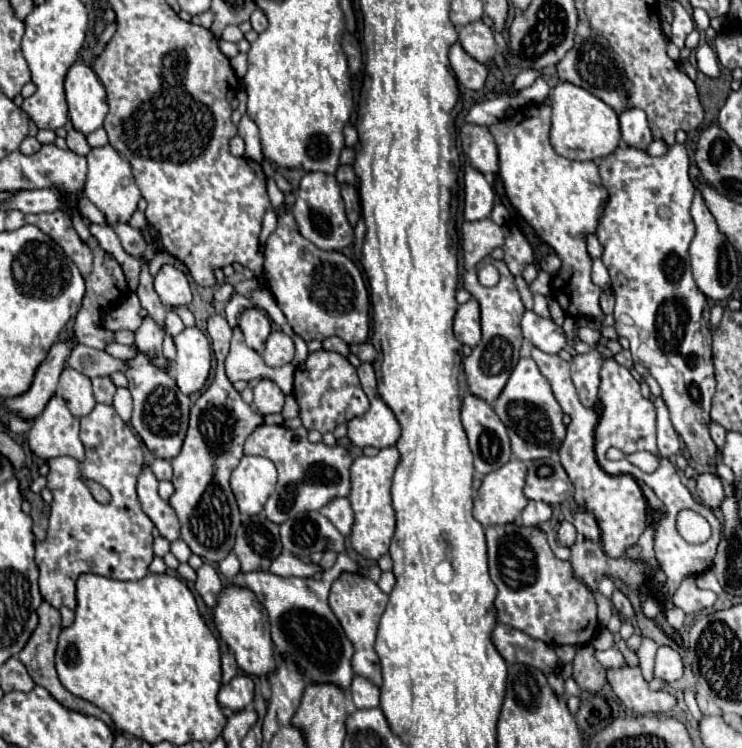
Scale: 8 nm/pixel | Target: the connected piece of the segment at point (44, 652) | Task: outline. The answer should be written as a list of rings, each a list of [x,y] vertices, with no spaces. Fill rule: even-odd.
[[[43,601],[43,605],[39,607],[37,613],[39,613],[39,625],[37,625],[37,629],[33,631],[31,639],[27,641],[27,645],[23,647],[23,651],[19,653],[19,659],[21,659],[23,665],[27,667],[29,675],[33,677],[33,681],[35,681],[37,685],[45,687],[63,707],[67,707],[67,709],[71,709],[71,711],[79,711],[79,713],[83,713],[83,715],[93,715],[93,717],[101,719],[103,723],[107,723],[107,725],[111,727],[113,721],[111,721],[111,717],[109,717],[105,711],[101,711],[99,707],[95,707],[95,705],[89,703],[89,701],[83,701],[83,699],[71,695],[71,693],[61,685],[61,681],[59,681],[59,677],[57,677],[57,671],[55,671],[55,647],[57,647],[57,637],[59,637],[59,633],[61,633],[61,617],[59,617],[59,611],[53,609],[49,603]]]

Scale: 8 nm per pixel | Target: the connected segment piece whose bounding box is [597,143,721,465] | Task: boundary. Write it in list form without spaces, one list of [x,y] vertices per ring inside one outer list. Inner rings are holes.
[[[675,143],[667,155],[663,157],[651,157],[647,155],[645,151],[639,151],[639,149],[633,149],[633,147],[619,147],[617,151],[613,151],[609,157],[603,157],[597,161],[599,165],[599,173],[601,173],[601,179],[603,179],[603,185],[605,189],[609,191],[609,203],[605,207],[605,215],[603,219],[599,221],[599,229],[597,229],[597,239],[601,241],[603,245],[603,263],[605,267],[609,269],[609,275],[611,275],[611,285],[613,285],[613,293],[615,293],[615,329],[619,333],[619,337],[627,337],[629,343],[631,343],[631,355],[633,355],[633,361],[641,363],[649,375],[653,375],[663,391],[663,401],[665,405],[669,407],[669,413],[671,413],[671,421],[673,421],[673,427],[675,431],[683,437],[693,461],[698,461],[702,464],[713,465],[717,461],[721,461],[721,453],[717,451],[717,445],[713,443],[713,439],[709,437],[709,409],[711,409],[711,397],[715,393],[715,377],[713,377],[713,359],[711,359],[711,325],[709,325],[709,301],[707,297],[699,291],[699,287],[695,285],[693,281],[693,275],[691,275],[691,265],[689,265],[689,245],[691,245],[691,239],[695,237],[695,225],[693,225],[693,219],[689,215],[689,207],[691,207],[691,199],[693,199],[693,193],[695,193],[695,185],[691,183],[691,177],[689,177],[689,155],[687,155],[687,149],[685,145],[681,143]]]

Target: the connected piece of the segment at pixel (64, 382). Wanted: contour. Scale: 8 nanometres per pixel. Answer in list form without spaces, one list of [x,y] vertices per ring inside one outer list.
[[[67,367],[61,373],[57,393],[61,393],[69,411],[75,417],[83,417],[83,415],[91,413],[91,409],[95,407],[95,397],[93,397],[89,377],[85,377],[83,373],[79,373],[71,367]]]

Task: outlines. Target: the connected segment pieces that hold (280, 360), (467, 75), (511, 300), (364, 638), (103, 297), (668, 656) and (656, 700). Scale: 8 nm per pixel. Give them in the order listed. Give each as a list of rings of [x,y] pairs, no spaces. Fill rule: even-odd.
[[[273,331],[265,343],[265,351],[261,353],[261,357],[269,367],[281,367],[291,363],[293,353],[295,347],[291,337],[287,337],[283,331]]]
[[[455,43],[451,47],[449,61],[451,61],[451,67],[463,87],[473,89],[473,91],[481,91],[485,87],[485,81],[487,81],[485,65],[481,65],[473,57],[469,57],[459,43]]]
[[[485,257],[477,267],[469,269],[463,277],[463,287],[479,301],[481,305],[481,329],[483,329],[483,339],[481,343],[471,351],[469,357],[463,359],[463,367],[465,367],[465,375],[467,375],[467,389],[471,395],[479,395],[479,399],[493,403],[499,397],[499,391],[503,391],[517,359],[519,359],[519,349],[521,349],[521,317],[523,317],[523,303],[519,299],[519,293],[513,285],[513,275],[507,269],[507,265],[503,261],[495,261],[491,257]],[[483,265],[495,265],[501,273],[501,279],[495,287],[483,287],[477,281],[477,271]]]
[[[343,573],[333,585],[331,585],[331,593],[329,593],[329,605],[335,613],[335,617],[339,619],[347,639],[353,643],[355,653],[351,659],[353,671],[357,675],[367,677],[371,683],[375,683],[377,687],[381,685],[381,665],[379,665],[379,657],[373,649],[375,645],[375,633],[377,633],[377,625],[381,619],[381,613],[387,605],[389,595],[385,595],[377,583],[373,583],[371,579],[361,577],[359,573]]]
[[[91,239],[87,243],[91,249],[95,249],[95,257],[93,257],[93,271],[89,273],[89,277],[85,279],[85,285],[87,285],[87,293],[85,293],[85,299],[83,299],[83,307],[75,319],[75,339],[77,343],[83,343],[87,347],[95,347],[95,349],[105,349],[107,343],[113,341],[113,333],[111,331],[105,331],[101,325],[101,317],[103,313],[119,299],[125,297],[127,293],[127,281],[125,281],[125,275],[119,267],[119,263],[115,259],[105,259],[103,253],[99,251],[99,243],[95,239]]]
[[[661,645],[657,649],[655,677],[665,679],[667,683],[673,683],[673,681],[677,681],[677,679],[683,677],[683,661],[681,661],[681,655],[673,647]]]
[[[623,665],[619,669],[607,669],[607,681],[613,693],[621,699],[621,703],[637,715],[647,713],[667,715],[677,705],[675,695],[667,693],[665,689],[651,691],[639,667]]]

